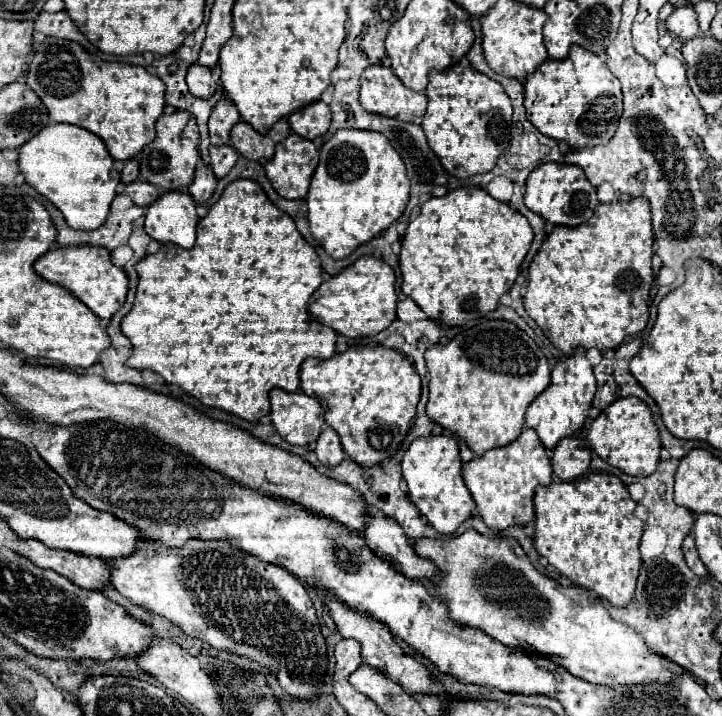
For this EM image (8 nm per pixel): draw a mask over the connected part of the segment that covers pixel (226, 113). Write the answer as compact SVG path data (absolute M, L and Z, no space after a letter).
M223 96L215 108L211 110L211 116L209 116L209 138L211 138L211 144L213 146L221 146L225 142L229 142L229 132L233 128L233 124L237 124L241 120L235 104Z

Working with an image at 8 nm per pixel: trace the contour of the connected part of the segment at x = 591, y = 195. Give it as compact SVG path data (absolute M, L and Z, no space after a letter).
M545 162L539 164L525 182L525 206L541 214L551 224L579 226L593 216L593 208L599 204L595 188L587 180L585 172L575 164Z

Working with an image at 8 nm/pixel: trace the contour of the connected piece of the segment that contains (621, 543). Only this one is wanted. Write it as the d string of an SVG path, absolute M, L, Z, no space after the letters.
M589 472L573 482L553 482L535 490L535 550L549 560L563 576L575 586L593 590L599 598L605 598L613 606L627 606L635 594L635 582L641 568L639 538L643 532L643 520L635 516L635 502L631 500L627 486L611 474Z

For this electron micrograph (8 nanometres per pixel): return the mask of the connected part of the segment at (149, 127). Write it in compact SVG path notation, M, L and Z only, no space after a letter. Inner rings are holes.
M47 38L33 52L25 74L27 86L43 100L49 120L81 126L97 134L113 160L129 160L155 138L155 122L163 114L163 82L143 66L105 62L81 44Z

